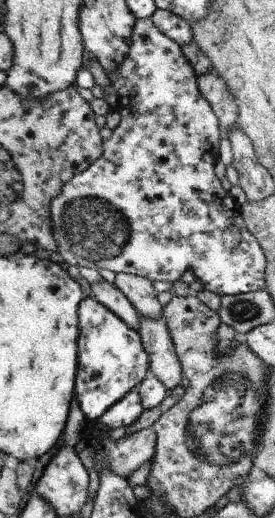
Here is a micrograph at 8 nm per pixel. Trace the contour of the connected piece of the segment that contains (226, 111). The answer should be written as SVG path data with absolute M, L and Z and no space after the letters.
M213 70L206 71L196 77L197 87L200 94L214 111L219 124L219 138L224 130L228 134L237 119L237 106L232 94L227 89L227 84Z

